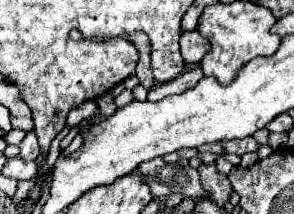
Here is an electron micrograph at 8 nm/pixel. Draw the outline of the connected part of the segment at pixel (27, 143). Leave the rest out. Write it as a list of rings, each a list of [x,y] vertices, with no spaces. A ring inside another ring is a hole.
[[[30,131],[24,141],[20,143],[20,157],[24,161],[36,161],[40,155],[40,145],[38,145],[38,139],[34,135],[34,131]]]

